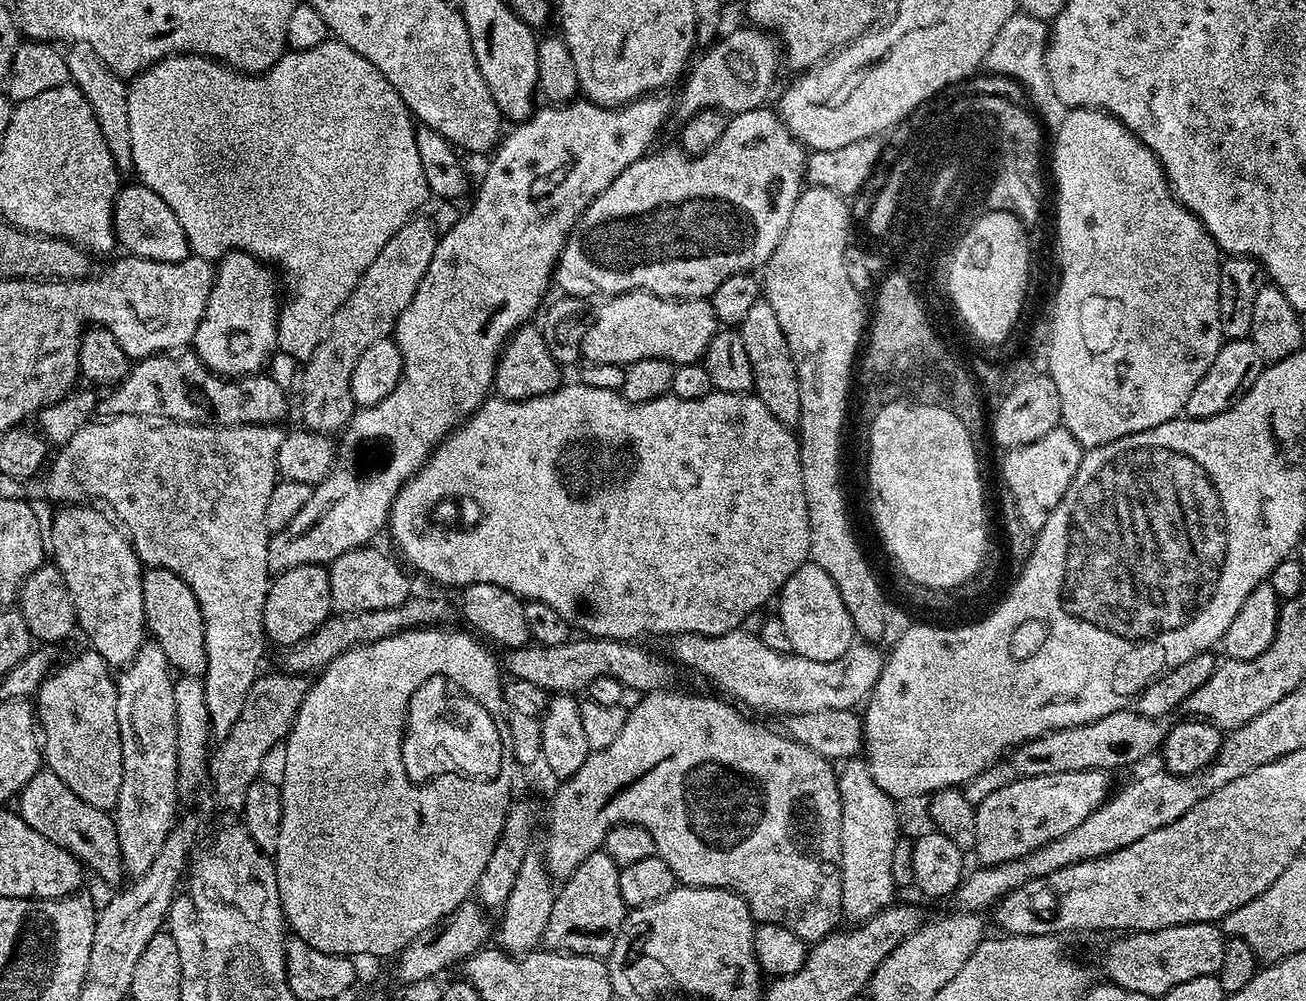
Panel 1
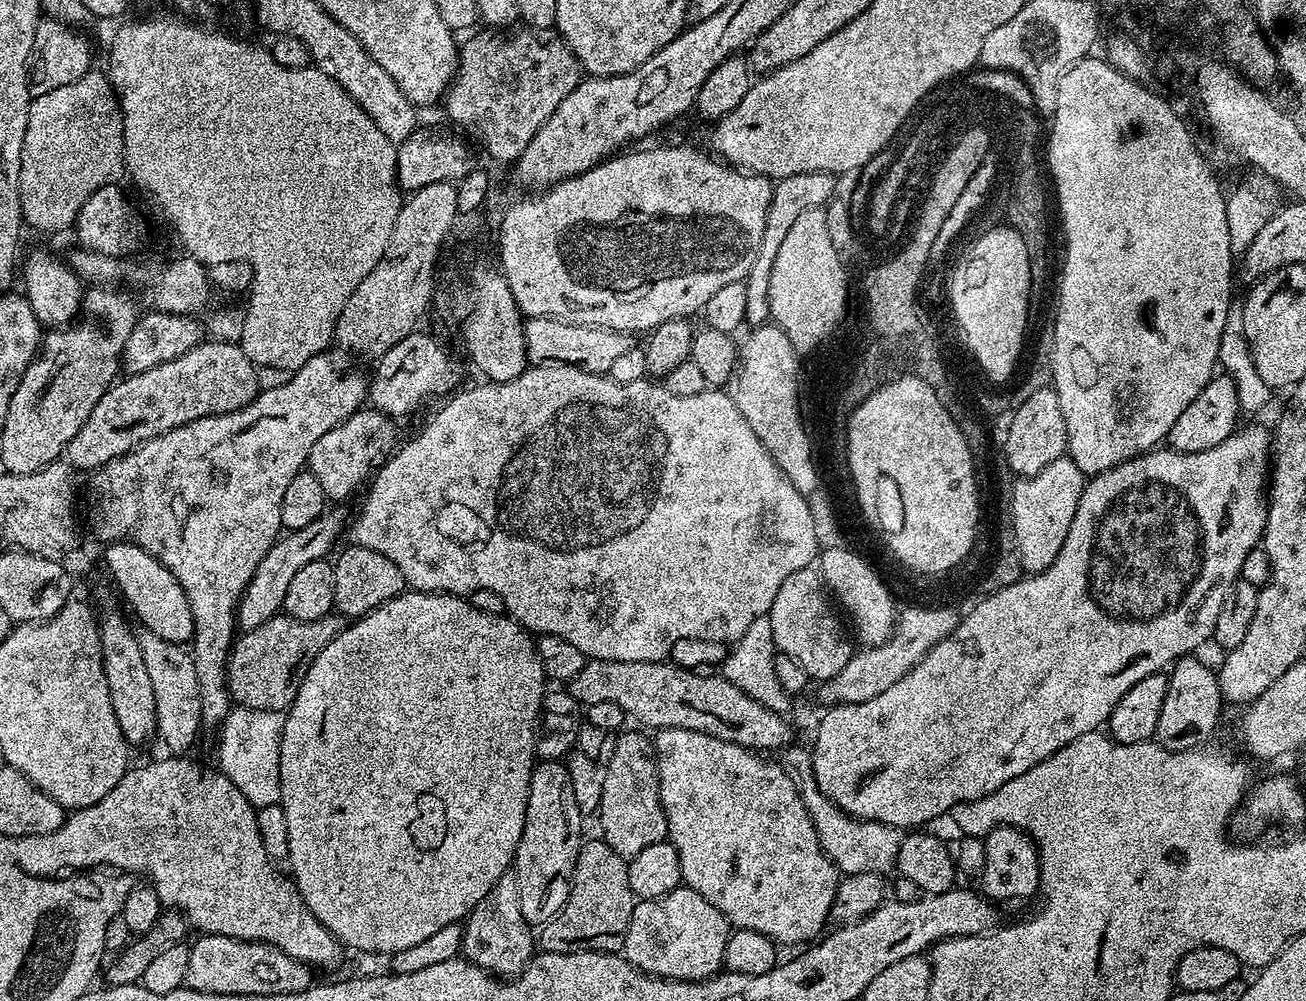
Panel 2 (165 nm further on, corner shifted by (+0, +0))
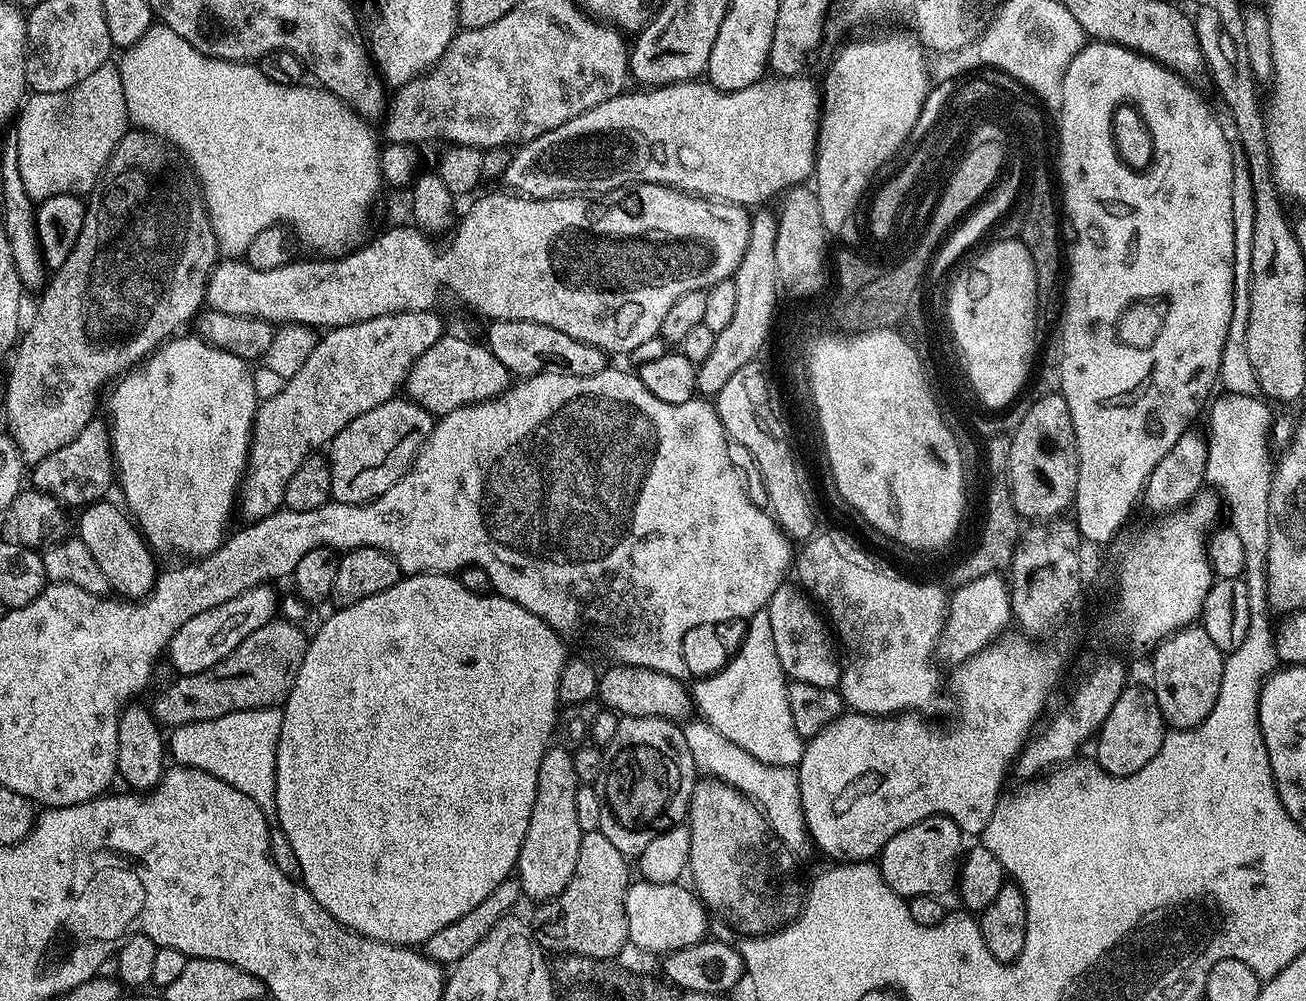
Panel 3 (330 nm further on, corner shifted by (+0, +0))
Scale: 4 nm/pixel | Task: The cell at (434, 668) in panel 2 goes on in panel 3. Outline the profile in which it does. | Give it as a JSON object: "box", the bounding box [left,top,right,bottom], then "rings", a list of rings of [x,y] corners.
{"box":[275,574,569,946],"rings":[[[424,574],[423,576],[405,575],[390,590],[382,590],[382,594],[370,594],[370,598],[362,598],[362,602],[354,602],[345,608],[337,607],[336,613],[321,626],[308,642],[308,649],[302,658],[302,666],[298,670],[298,678],[294,678],[294,686],[288,692],[288,698],[282,707],[282,734],[278,738],[278,750],[276,751],[276,818],[275,823],[290,838],[290,846],[294,846],[294,855],[298,858],[300,867],[299,879],[302,881],[308,893],[332,915],[339,924],[355,932],[357,936],[365,936],[371,940],[381,940],[387,944],[399,944],[401,946],[422,946],[430,938],[430,934],[438,934],[442,926],[450,926],[450,922],[458,922],[486,894],[490,894],[503,880],[513,875],[516,860],[520,857],[522,842],[526,838],[526,830],[530,826],[530,814],[534,810],[534,798],[538,790],[538,766],[542,758],[548,753],[553,743],[552,732],[558,728],[558,678],[562,674],[564,665],[569,663],[568,648],[560,633],[555,632],[545,620],[530,614],[518,602],[507,600],[504,596],[489,594],[478,596],[460,585],[455,575],[439,576],[438,574]]]}

